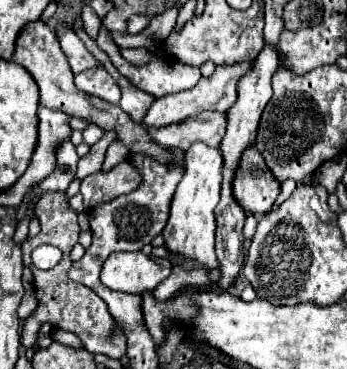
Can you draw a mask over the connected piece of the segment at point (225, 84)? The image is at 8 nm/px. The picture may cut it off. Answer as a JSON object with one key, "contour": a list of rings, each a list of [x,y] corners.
{"contour":[[[236,62],[236,64],[222,64],[222,66],[216,66],[214,74],[210,78],[200,78],[198,84],[190,90],[182,90],[178,94],[170,94],[170,96],[164,96],[164,98],[158,98],[154,102],[154,106],[148,110],[146,118],[144,118],[144,124],[146,126],[166,126],[166,124],[176,124],[176,122],[182,122],[190,116],[196,116],[204,110],[216,110],[216,112],[228,112],[232,108],[232,104],[236,102],[238,98],[238,80],[248,72],[252,70],[254,62]]]}

